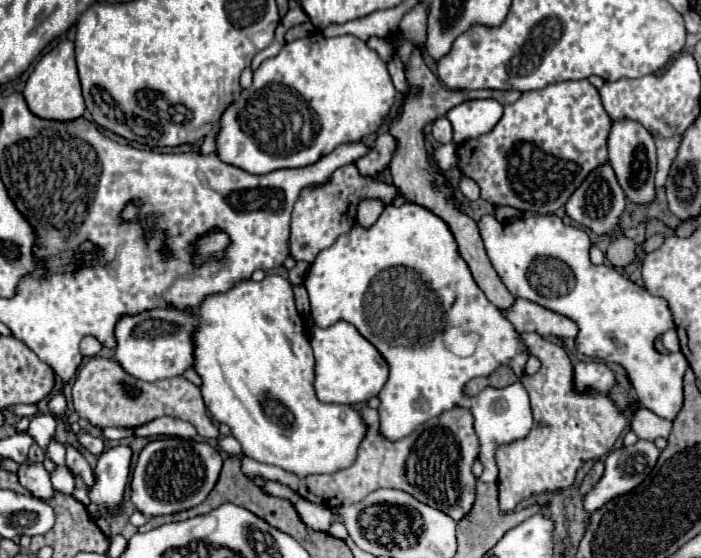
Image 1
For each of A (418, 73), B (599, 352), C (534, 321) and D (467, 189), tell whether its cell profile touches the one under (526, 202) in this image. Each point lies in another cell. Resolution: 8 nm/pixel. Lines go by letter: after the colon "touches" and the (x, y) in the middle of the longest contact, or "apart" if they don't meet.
A: touches (514, 101)
B: touches (539, 214)
C: apart
D: touches (475, 183)

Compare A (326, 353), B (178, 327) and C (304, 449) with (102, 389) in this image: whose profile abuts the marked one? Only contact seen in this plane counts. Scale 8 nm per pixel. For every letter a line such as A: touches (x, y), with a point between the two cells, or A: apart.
A: apart
B: touches (143, 379)
C: touches (206, 407)

